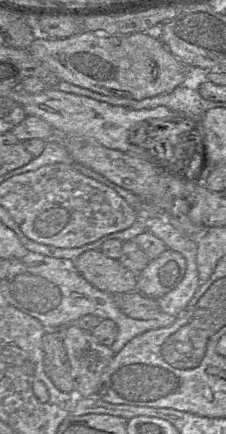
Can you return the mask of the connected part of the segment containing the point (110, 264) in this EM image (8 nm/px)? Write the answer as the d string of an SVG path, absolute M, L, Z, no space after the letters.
M88 250L72 261L77 271L99 290L111 294L137 291L137 274L99 250Z

